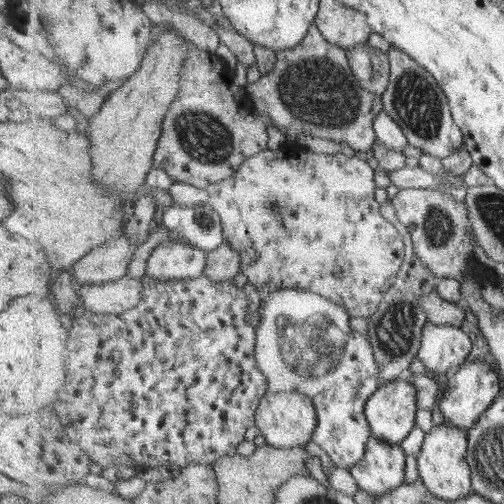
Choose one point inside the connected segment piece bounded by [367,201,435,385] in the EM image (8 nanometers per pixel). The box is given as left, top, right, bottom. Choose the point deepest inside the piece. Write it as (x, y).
(396, 329)

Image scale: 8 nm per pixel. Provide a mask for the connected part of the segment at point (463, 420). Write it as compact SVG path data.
M483 359L466 361L448 377L447 391L442 396L439 409L446 422L469 431L500 396L502 396L501 378L491 368L491 364Z

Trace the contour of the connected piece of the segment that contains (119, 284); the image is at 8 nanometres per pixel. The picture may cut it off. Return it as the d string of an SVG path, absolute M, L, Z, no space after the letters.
M123 277L121 280L80 287L87 311L94 314L117 314L133 309L143 299L144 278Z

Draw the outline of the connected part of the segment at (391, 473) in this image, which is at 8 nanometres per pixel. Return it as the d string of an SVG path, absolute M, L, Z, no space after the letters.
M372 436L364 459L349 472L361 490L379 497L405 483L405 455L399 443L391 444Z

